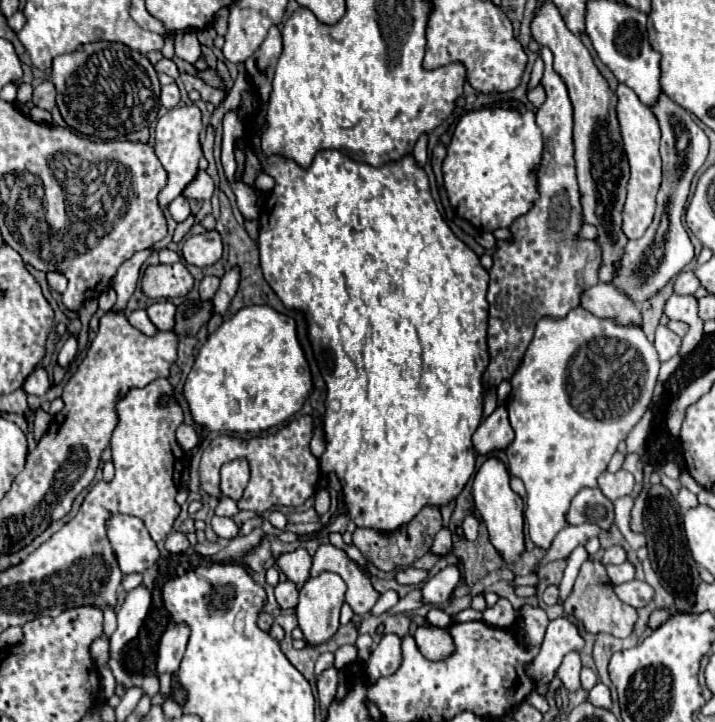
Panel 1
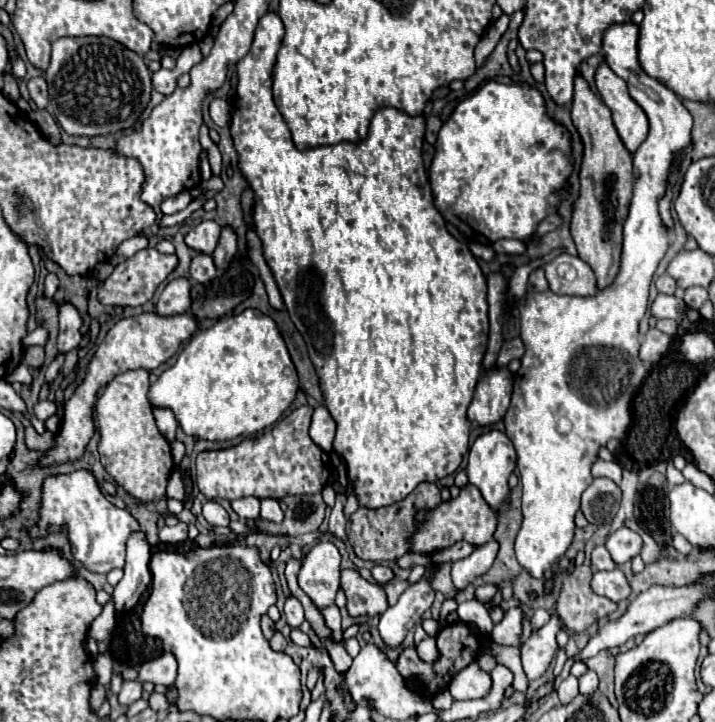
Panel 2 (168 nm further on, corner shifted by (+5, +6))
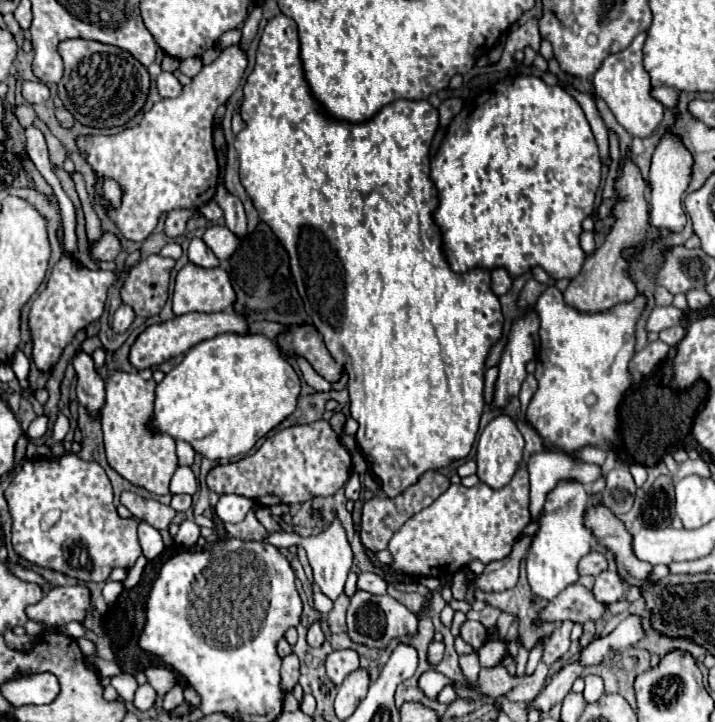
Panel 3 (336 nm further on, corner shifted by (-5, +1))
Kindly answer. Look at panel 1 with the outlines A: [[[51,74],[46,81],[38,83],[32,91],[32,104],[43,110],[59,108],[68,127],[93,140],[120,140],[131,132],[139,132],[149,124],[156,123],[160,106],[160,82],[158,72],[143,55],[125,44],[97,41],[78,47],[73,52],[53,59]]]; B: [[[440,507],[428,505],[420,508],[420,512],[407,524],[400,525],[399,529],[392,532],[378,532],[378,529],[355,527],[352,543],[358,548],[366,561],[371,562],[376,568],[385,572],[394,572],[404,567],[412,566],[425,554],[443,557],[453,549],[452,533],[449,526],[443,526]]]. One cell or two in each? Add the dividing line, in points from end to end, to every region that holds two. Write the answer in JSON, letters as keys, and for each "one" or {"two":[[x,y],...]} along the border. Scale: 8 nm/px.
{"A":{"two":[[49,78],[55,89],[56,106]]},"B":{"two":[[443,526],[435,534],[429,549],[430,552]]}}

